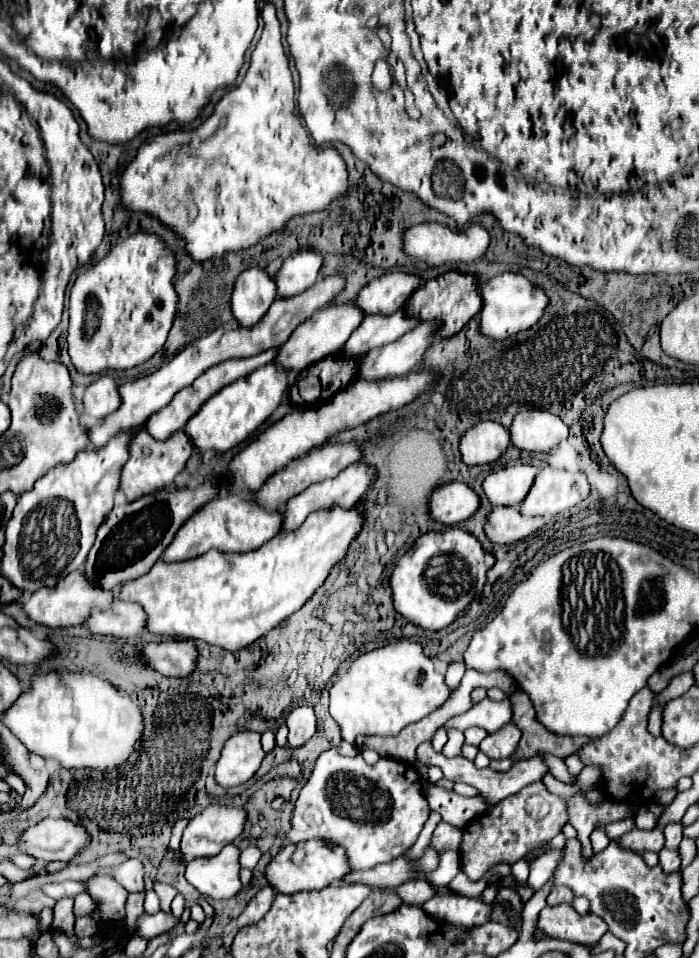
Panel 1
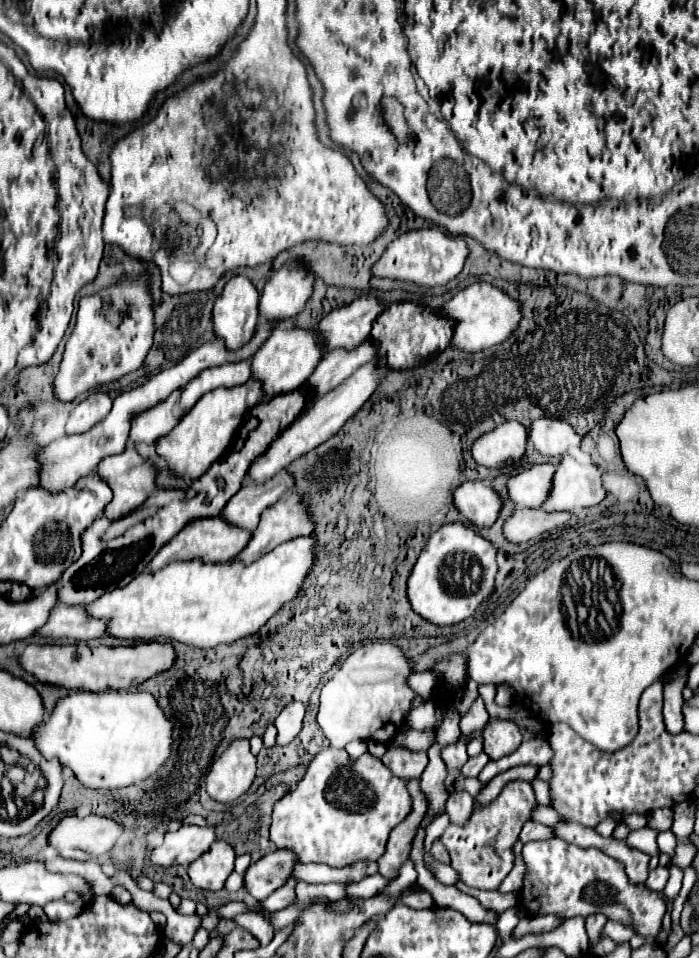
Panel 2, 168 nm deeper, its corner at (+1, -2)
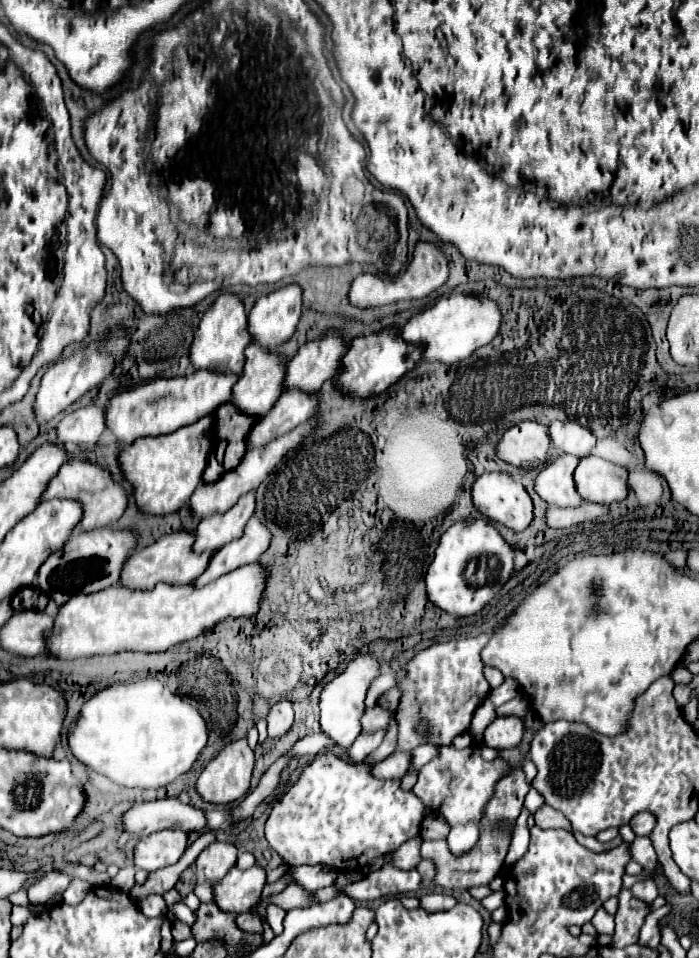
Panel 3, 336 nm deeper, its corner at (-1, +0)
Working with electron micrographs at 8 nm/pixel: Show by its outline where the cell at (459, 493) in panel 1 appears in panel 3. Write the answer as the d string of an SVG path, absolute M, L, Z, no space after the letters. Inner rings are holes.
M504 472L482 474L472 488L474 506L514 532L522 532L534 520L532 498L526 488Z

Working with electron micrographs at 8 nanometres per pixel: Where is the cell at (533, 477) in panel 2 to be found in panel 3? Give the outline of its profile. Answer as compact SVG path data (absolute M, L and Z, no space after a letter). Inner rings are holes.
M562 454L554 462L550 462L534 480L536 492L552 506L578 506L584 504L582 496L574 488L574 468L578 466L576 456Z

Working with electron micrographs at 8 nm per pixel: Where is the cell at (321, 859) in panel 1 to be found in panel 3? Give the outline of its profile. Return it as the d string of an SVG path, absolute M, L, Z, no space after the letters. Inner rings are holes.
M252 866L248 870L230 868L224 880L214 884L214 904L222 912L242 914L260 902L260 892L266 884L264 870Z

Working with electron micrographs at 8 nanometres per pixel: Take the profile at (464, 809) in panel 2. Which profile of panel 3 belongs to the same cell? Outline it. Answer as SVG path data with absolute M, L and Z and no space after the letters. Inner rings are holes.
M474 824L452 826L446 842L448 842L448 848L450 848L452 856L464 856L478 842L478 828Z

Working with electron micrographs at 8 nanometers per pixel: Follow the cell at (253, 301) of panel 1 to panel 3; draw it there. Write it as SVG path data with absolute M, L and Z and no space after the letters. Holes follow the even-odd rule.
M220 294L218 300L206 310L194 332L194 344L190 346L190 360L194 370L240 374L244 364L244 348L248 344L250 344L248 318L242 300L234 294Z

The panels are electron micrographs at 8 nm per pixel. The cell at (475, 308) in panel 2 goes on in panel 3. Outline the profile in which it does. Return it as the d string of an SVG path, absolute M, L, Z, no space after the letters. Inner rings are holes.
M452 294L448 298L440 298L424 312L414 314L402 328L400 336L406 338L408 344L424 348L422 360L456 364L470 358L478 348L486 346L498 334L498 328L500 328L500 310L496 302L468 294Z

